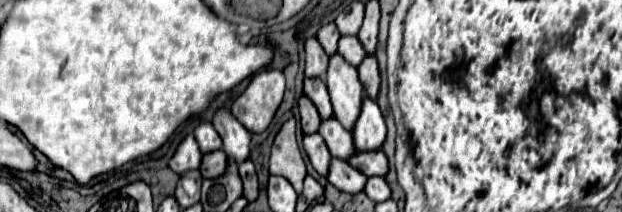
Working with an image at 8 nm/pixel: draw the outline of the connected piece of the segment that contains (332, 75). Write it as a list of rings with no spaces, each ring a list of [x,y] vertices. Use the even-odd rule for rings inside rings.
[[[333,55],[325,75],[325,83],[335,107],[335,119],[347,131],[353,131],[365,97],[357,69],[351,67],[341,55]]]

